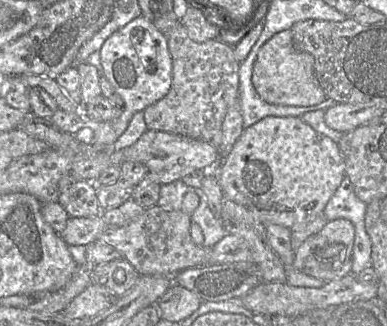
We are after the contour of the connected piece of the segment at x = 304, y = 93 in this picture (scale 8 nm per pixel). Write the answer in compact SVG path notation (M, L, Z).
M290 29L274 34L258 51L252 82L260 97L268 103L289 106L313 106L326 100L315 71L314 58L294 47Z

